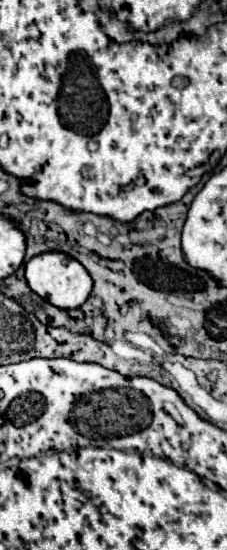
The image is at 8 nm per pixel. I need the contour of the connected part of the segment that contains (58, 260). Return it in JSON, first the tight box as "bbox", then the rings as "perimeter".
{"bbox":[25,253,93,309],"perimeter":[[[65,253],[35,255],[25,265],[25,277],[27,277],[29,287],[39,297],[43,297],[45,301],[49,301],[51,305],[55,305],[59,309],[77,309],[77,307],[81,307],[87,301],[87,297],[93,289],[93,279],[87,273],[87,269],[79,261],[75,261],[73,257],[67,257]]]}

